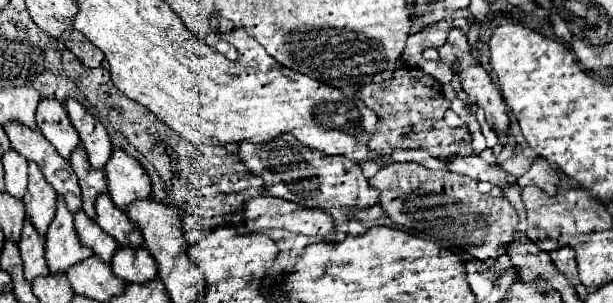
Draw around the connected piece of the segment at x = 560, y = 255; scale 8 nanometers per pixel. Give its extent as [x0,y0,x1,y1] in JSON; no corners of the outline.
[549,247,577,279]

